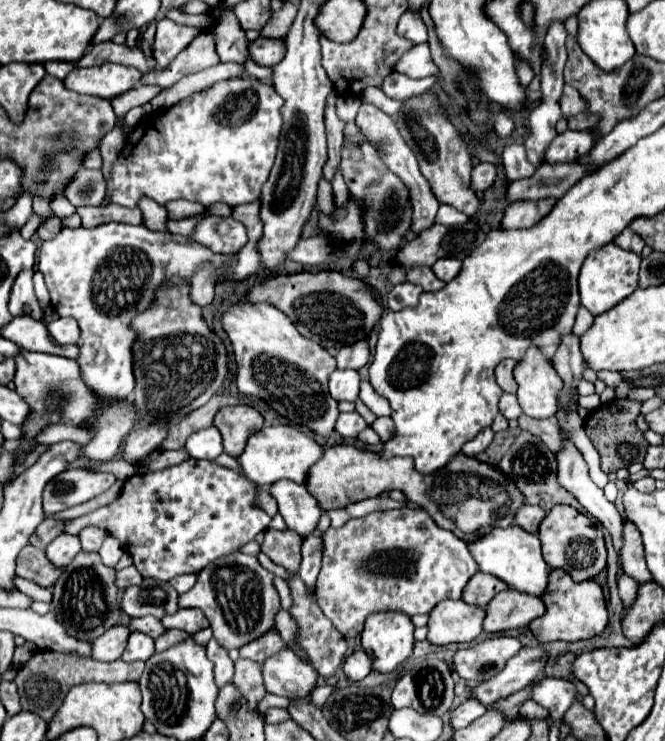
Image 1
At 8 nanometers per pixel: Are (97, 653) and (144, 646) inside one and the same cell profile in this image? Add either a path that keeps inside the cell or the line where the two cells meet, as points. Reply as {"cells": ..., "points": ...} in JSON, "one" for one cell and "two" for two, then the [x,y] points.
{"cells":"two","points":[[122,658],[122,655],[126,650],[126,645],[131,632]]}

